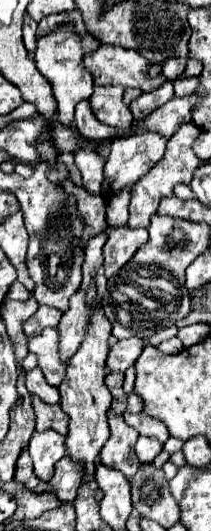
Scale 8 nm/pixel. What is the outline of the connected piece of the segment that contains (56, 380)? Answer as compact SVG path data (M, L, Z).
M55 328L43 330L39 336L29 338L29 350L37 354L39 368L51 386L59 386L67 376L67 362L59 356L59 332Z

